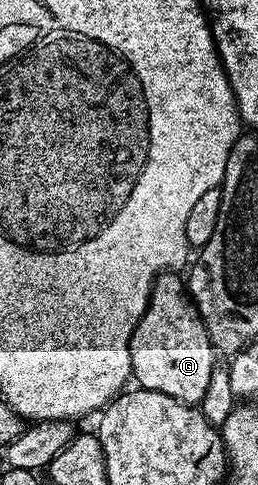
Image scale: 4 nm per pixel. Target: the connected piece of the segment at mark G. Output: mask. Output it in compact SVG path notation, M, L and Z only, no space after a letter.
M173 271L160 273L155 279L153 290L149 296L149 306L135 327L131 335L131 367L133 368L132 380L140 388L159 391L163 395L171 395L171 399L182 401L185 405L200 406L201 400L207 395L207 383L211 383L211 375L215 368L215 350L209 339L209 333L205 330L205 324L193 306L187 292L184 280L177 278Z

